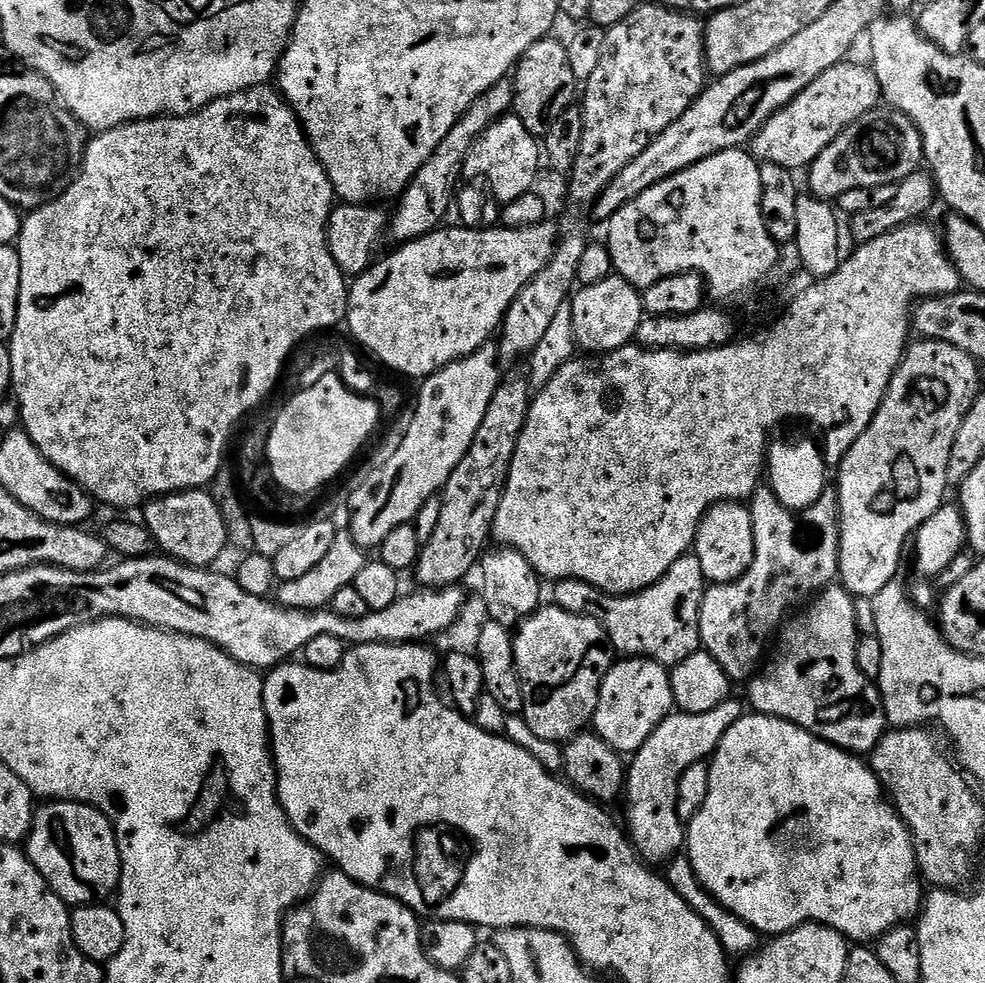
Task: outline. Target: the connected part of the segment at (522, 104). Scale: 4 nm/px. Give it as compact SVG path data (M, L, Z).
M552 39L534 42L534 46L530 46L526 54L522 54L511 77L512 89L516 92L512 99L512 112L520 119L522 126L526 126L526 130L530 130L530 134L537 138L543 138L547 134L550 126L574 104L578 96L578 82L570 67L568 45L563 39Z

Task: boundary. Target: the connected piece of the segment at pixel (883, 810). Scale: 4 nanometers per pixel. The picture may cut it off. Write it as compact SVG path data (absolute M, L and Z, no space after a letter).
M759 714L741 716L738 722L734 722L734 726L730 726L730 730L726 730L720 744L712 753L710 794L706 794L702 810L698 810L698 814L694 814L694 818L686 824L686 859L694 866L694 874L698 874L705 890L723 908L730 910L730 914L768 938L781 936L801 924L813 923L833 928L852 942L875 942L890 929L911 921L922 907L922 877L916 864L916 847L912 844L912 836L908 833L903 818L896 813L895 807L881 788L880 779L872 773L871 767L865 761L863 764L860 760L863 759L859 755L842 750L782 718Z

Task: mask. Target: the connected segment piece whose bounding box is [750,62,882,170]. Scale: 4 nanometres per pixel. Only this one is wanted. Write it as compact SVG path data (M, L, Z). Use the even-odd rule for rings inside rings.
M852 63L835 64L826 74L814 78L802 94L775 112L756 131L750 141L750 151L761 164L807 169L847 127L878 108L882 100L878 78L867 63Z

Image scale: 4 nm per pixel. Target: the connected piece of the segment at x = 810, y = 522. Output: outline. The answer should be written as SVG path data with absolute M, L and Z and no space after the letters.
M761 486L750 497L750 507L754 522L754 562L742 578L729 584L712 584L705 591L700 611L700 642L703 651L711 654L714 662L726 670L729 680L733 682L747 682L756 675L770 648L767 640L771 641L781 631L790 613L799 609L803 600L811 601L829 587L837 579L840 570L840 513L835 503L821 502L804 511L795 512L787 509L771 488Z

